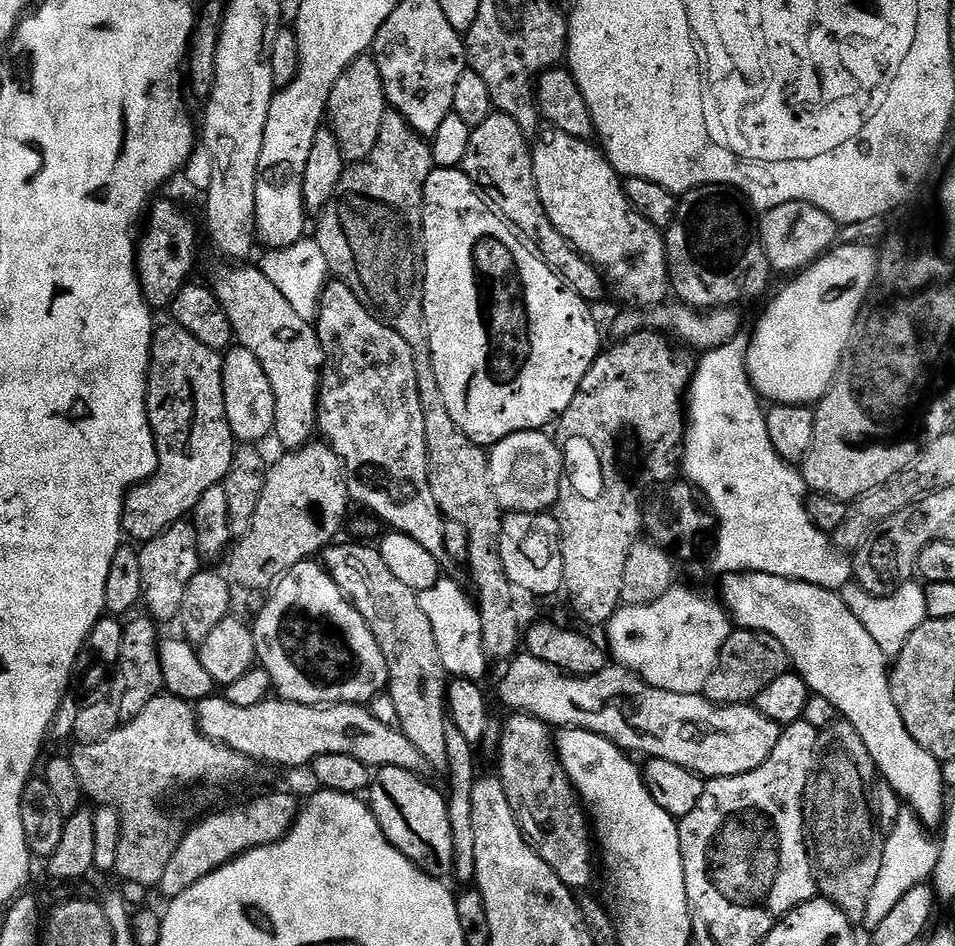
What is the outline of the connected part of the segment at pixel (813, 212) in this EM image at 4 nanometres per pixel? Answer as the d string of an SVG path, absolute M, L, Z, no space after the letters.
M786 202L782 206L774 206L759 218L760 241L766 250L768 265L776 274L795 274L804 271L837 243L836 220L830 218L830 214L818 210L818 206L810 206L806 202Z

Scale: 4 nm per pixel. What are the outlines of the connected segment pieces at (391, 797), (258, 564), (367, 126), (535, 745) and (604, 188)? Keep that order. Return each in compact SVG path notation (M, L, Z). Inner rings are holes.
M398 766L375 769L366 793L366 803L372 809L384 837L412 864L427 876L448 878L453 875L454 842L450 830L450 814L445 793L424 781L423 775L402 770Z
M309 442L302 448L285 451L284 457L273 468L271 465L267 469L262 498L258 498L258 510L254 510L254 518L250 522L248 532L239 537L238 543L226 556L226 576L233 585L271 589L284 573L301 564L303 560L313 559L317 554L323 553L324 549L339 537L336 535L344 524L344 515L347 514L348 508L350 509L348 482L344 475L344 466L331 446L326 442L316 443Z
M362 55L350 64L332 87L326 113L328 126L338 139L339 150L347 163L360 163L373 152L387 111L388 103L376 60L371 55Z
M512 714L500 732L500 745L496 748L496 768L498 778L502 782L502 790L506 790L506 799L510 801L510 810L514 810L514 818L523 830L533 850L558 874L560 881L568 888L579 890L592 880L592 848L594 852L594 836L590 831L590 820L576 788L560 765L560 757L556 754L554 732L549 725L538 718L523 714Z
M551 126L543 130L545 132L541 131L535 137L537 140L534 140L531 145L532 165L538 198L554 230L558 230L558 234L562 234L562 238L566 238L581 256L585 256L600 269L607 283L617 288L617 298L622 303L628 304L624 306L632 310L651 310L663 305L670 296L670 281L668 279L668 255L661 229L646 222L642 214L632 209L632 204L624 193L620 173L613 170L612 163L595 143L570 138L570 134L562 134L562 130Z

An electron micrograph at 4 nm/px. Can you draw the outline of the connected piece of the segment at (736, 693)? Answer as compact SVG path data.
M733 630L718 654L710 678L706 678L702 695L712 704L752 704L756 696L762 694L762 690L766 690L776 676L781 675L781 657L778 652L776 657L775 651L777 649L761 633Z

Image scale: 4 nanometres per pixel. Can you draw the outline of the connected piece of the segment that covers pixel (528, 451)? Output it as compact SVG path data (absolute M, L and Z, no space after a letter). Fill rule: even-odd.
M544 430L515 432L491 445L488 452L488 481L494 498L505 513L544 514L557 507L565 483L564 456Z

